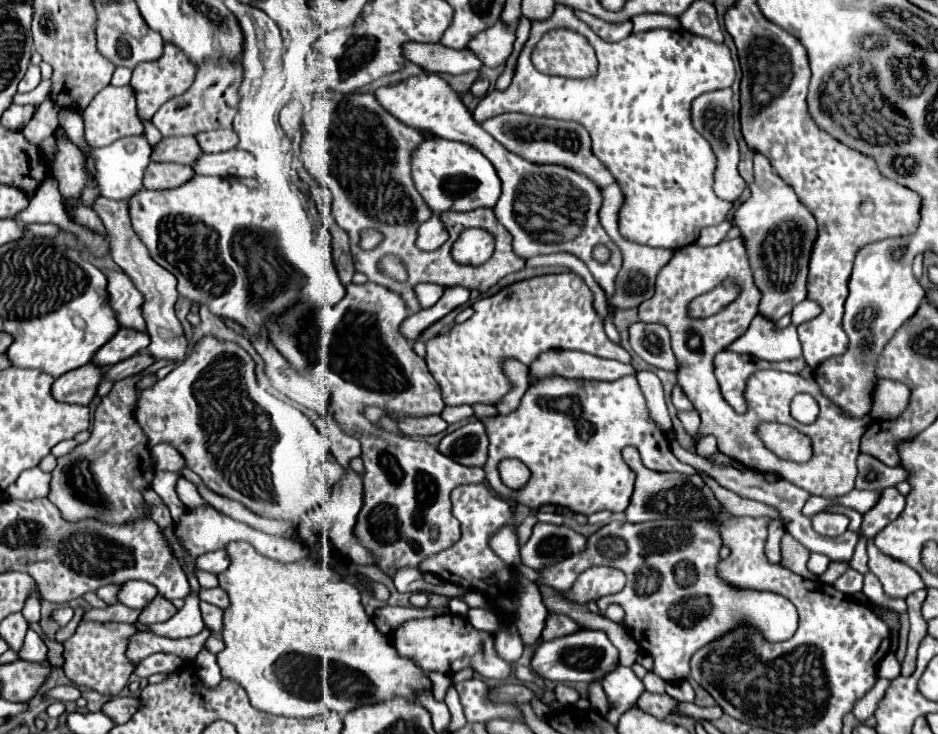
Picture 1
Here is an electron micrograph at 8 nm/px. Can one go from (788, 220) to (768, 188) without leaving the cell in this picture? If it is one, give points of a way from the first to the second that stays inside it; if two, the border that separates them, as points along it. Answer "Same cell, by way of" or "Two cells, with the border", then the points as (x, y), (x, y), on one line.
Same cell, by way of (775, 205)

